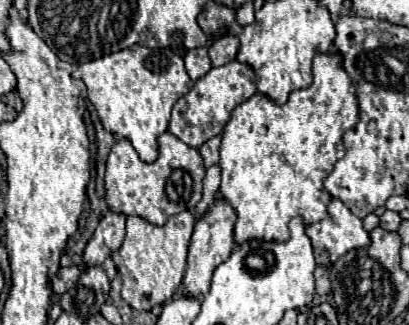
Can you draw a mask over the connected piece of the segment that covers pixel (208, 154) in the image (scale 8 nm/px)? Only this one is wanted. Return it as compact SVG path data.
M213 137L211 141L207 141L207 145L201 145L199 155L205 161L205 169L215 165L219 161L219 137Z

